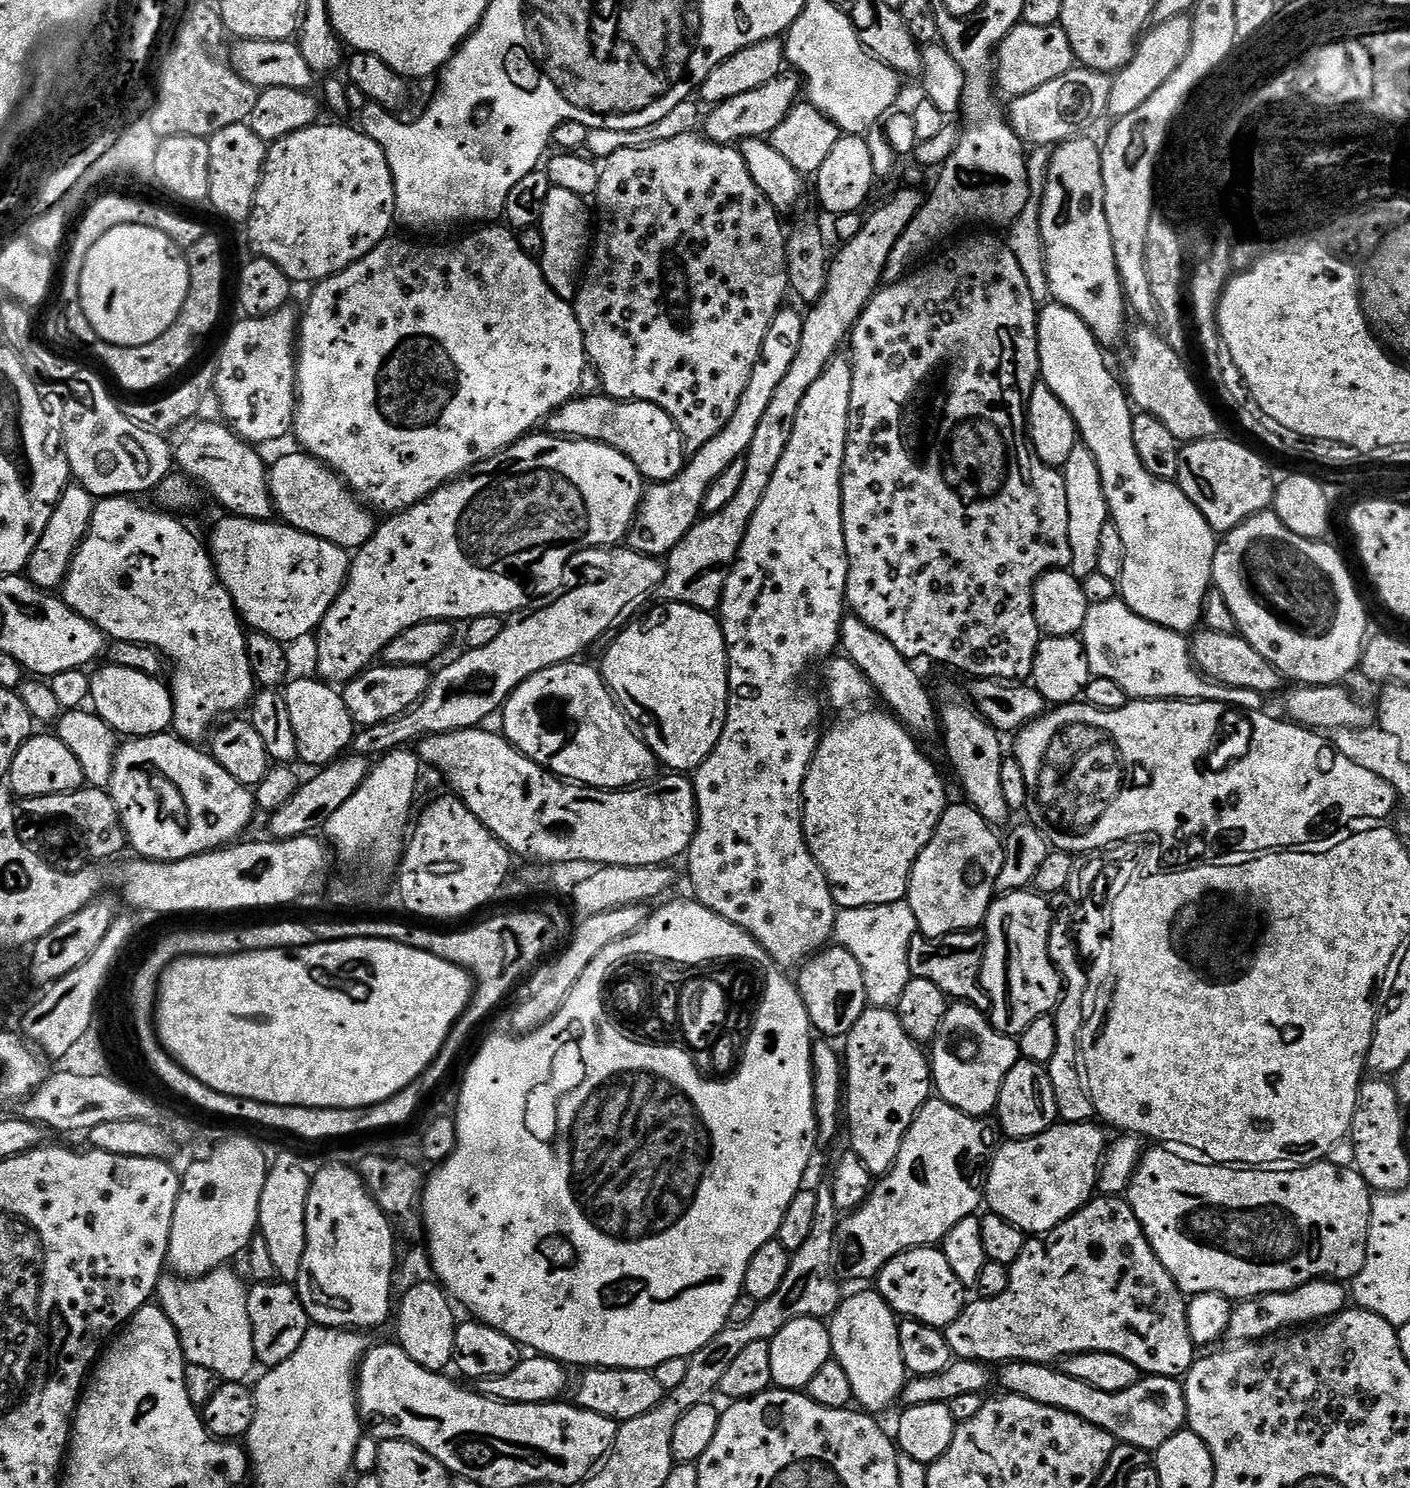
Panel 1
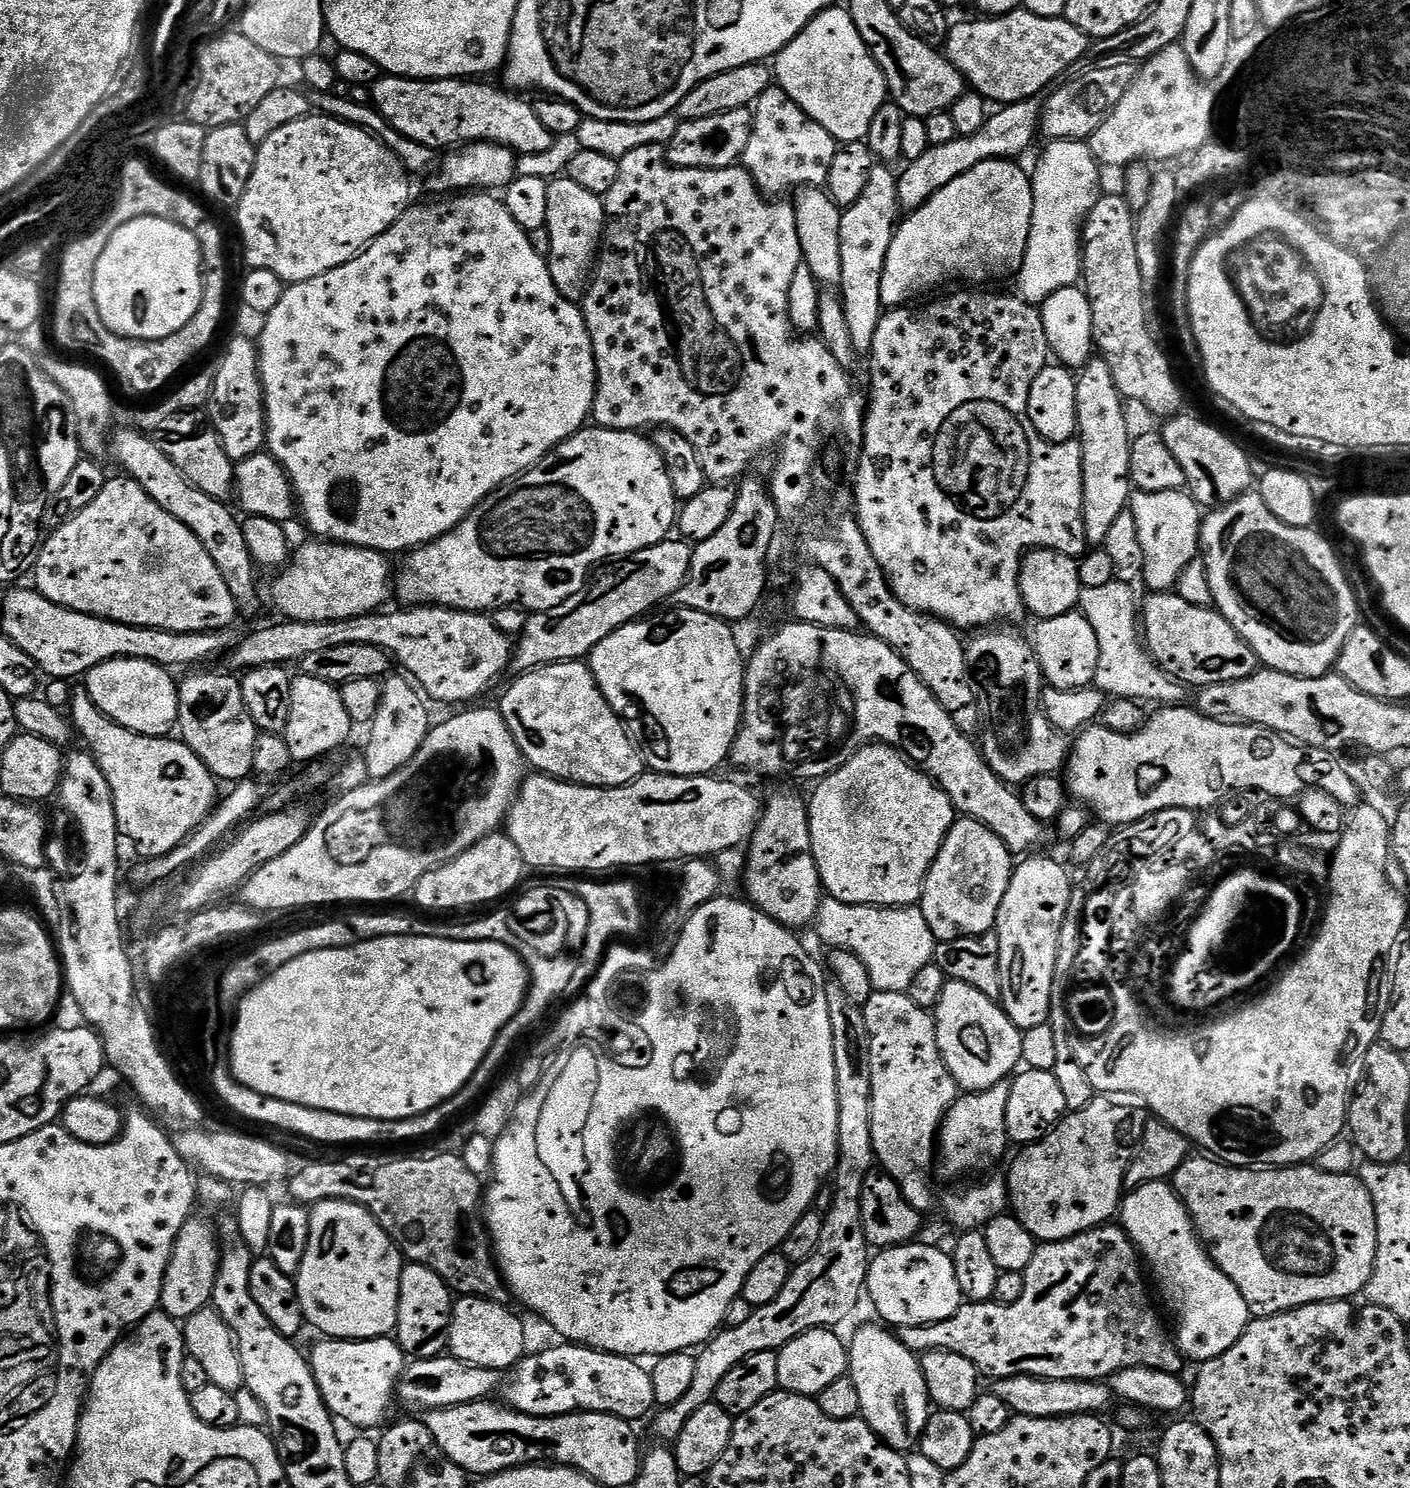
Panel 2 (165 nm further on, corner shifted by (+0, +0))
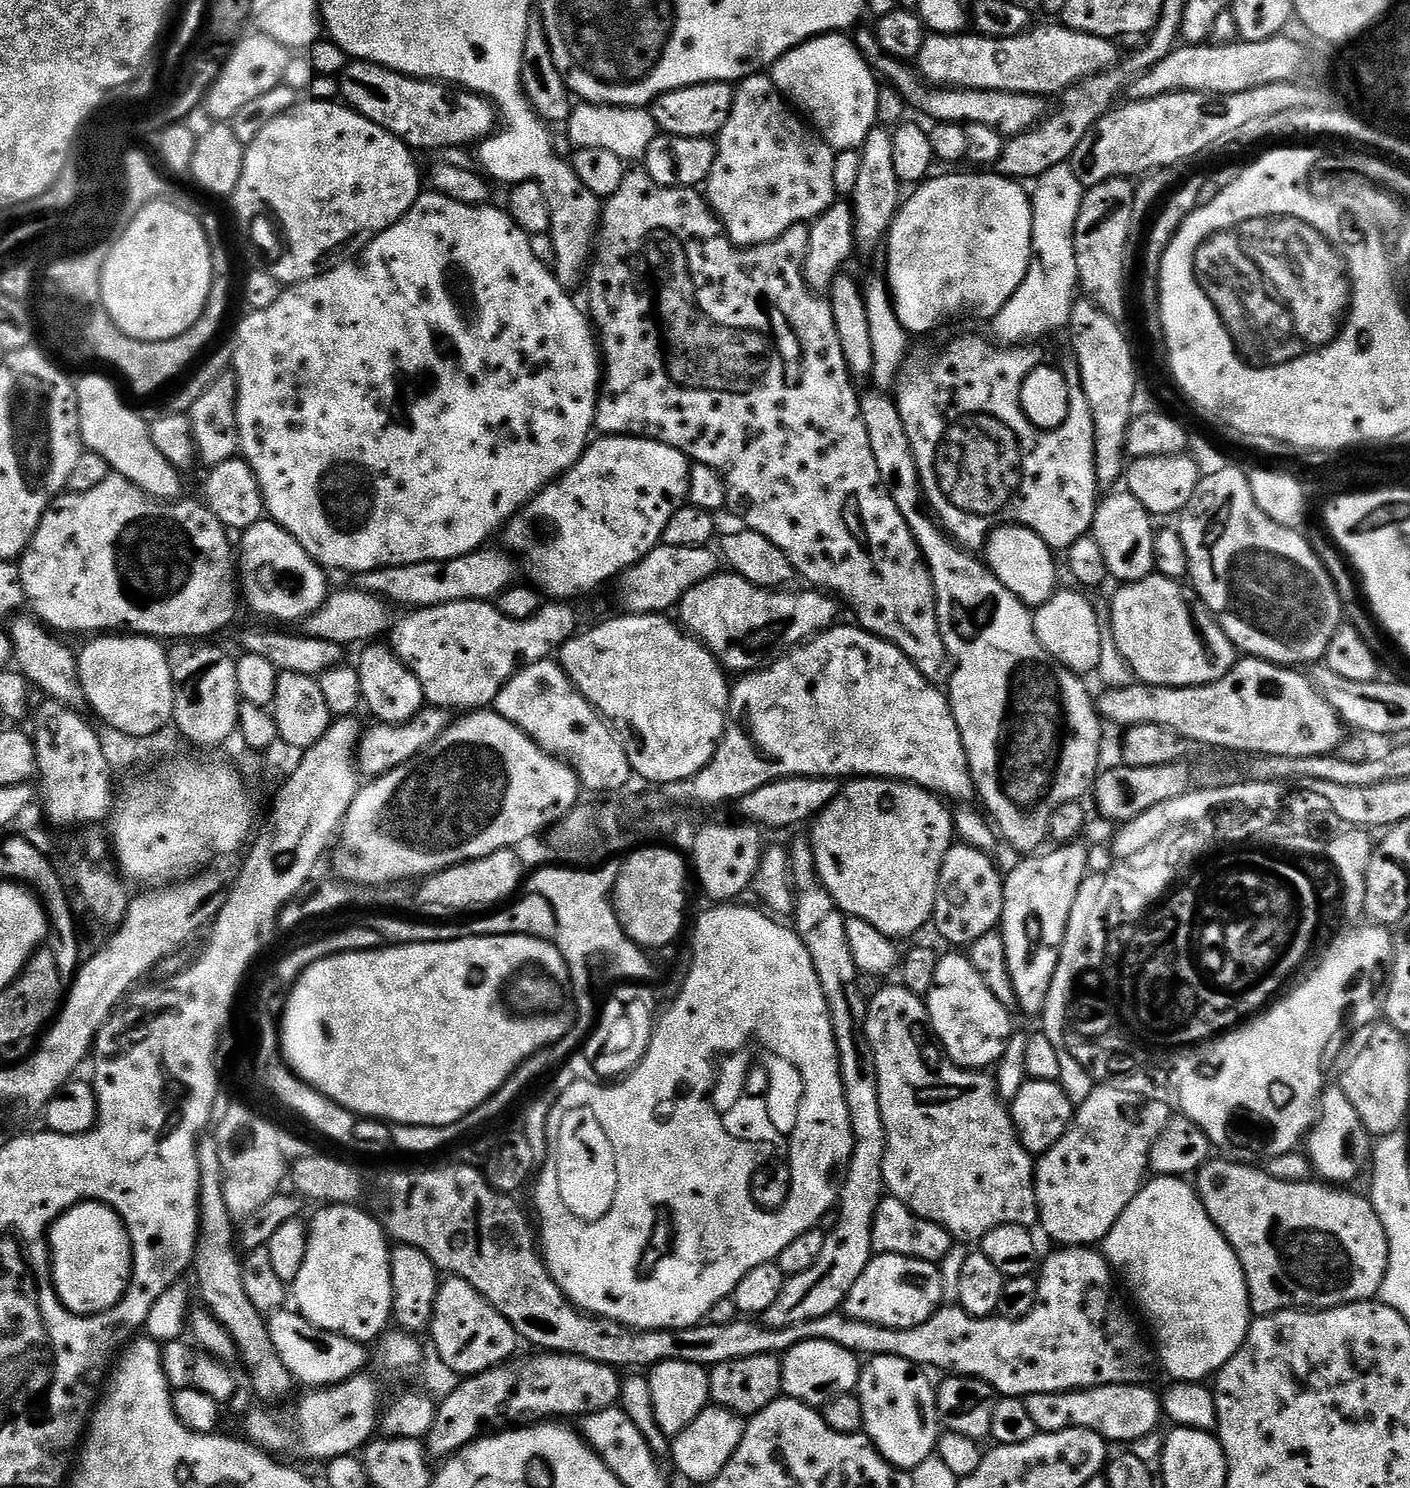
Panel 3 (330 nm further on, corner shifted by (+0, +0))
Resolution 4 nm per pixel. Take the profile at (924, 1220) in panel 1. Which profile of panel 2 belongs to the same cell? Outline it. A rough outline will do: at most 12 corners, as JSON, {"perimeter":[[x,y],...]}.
{"perimeter":[[1010,1083],[960,1094],[944,1115],[938,1155],[944,1180],[1010,1148]]}

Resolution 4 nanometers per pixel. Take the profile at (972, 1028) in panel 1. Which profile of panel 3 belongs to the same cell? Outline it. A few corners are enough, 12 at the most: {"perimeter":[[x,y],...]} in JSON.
{"perimeter":[[960,950],[941,955],[926,1003],[944,1055],[991,1069],[1013,1013]]}

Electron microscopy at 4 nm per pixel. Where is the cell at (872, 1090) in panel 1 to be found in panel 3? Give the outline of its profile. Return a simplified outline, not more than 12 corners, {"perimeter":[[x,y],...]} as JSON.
{"perimeter":[[867,1001],[884,1186],[953,1241],[1040,1223],[995,1075]]}

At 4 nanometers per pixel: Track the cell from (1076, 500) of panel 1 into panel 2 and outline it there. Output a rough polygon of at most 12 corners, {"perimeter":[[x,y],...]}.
{"perimeter":[[1104,360],[1076,376],[1084,534],[1129,507],[1132,440]]}

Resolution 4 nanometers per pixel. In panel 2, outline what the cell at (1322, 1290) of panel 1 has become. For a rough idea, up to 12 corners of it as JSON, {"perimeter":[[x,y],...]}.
{"perimeter":[[1175,1187],[1131,1189],[1118,1220],[1198,1364],[1252,1315]]}

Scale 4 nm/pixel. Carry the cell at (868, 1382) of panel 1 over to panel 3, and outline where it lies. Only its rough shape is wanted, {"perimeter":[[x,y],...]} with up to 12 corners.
{"perimeter":[[897,1356],[860,1369],[864,1432],[911,1470],[942,1435],[936,1388]]}

